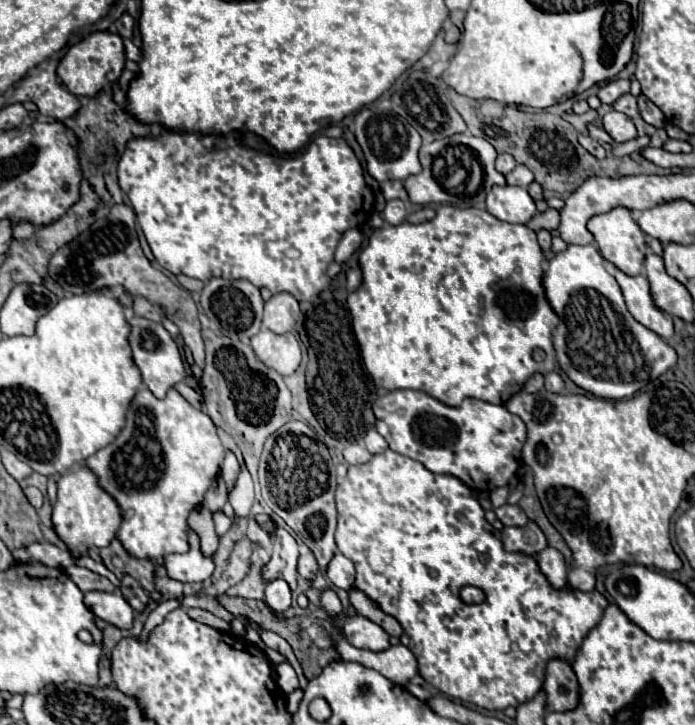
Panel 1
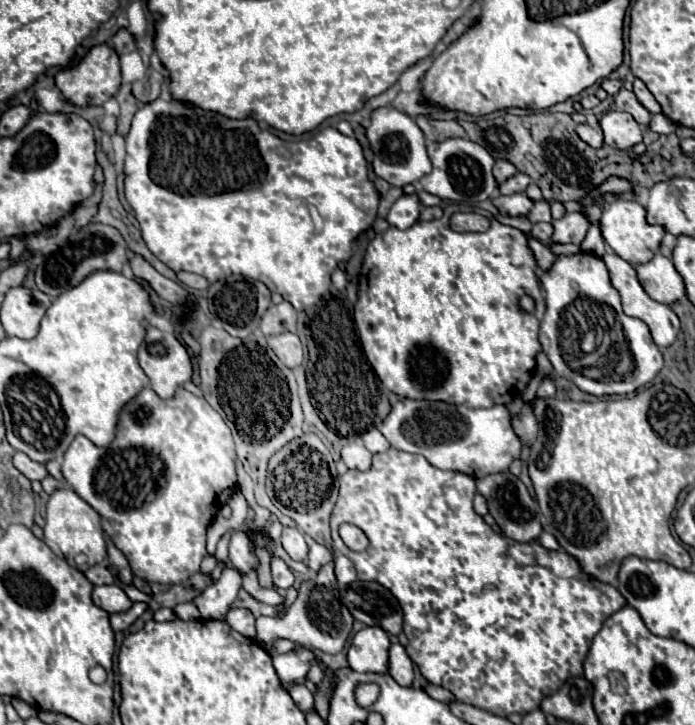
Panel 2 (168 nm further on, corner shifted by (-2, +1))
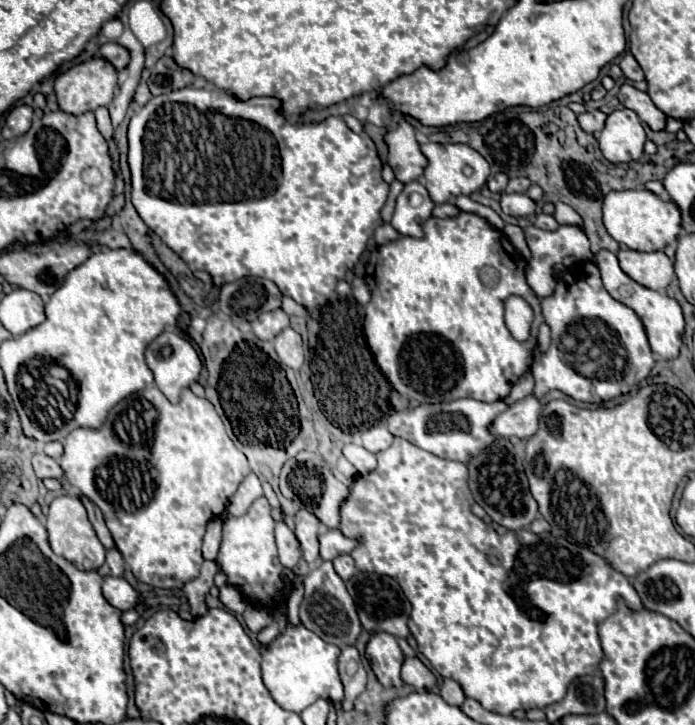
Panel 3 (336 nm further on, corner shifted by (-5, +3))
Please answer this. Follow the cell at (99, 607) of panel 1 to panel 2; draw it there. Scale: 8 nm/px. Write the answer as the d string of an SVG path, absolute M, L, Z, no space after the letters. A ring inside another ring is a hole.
M117 584L95 586L93 588L93 602L95 602L95 606L103 608L109 614L127 612L133 606L133 602L127 598L127 594L123 592L123 588L117 586Z

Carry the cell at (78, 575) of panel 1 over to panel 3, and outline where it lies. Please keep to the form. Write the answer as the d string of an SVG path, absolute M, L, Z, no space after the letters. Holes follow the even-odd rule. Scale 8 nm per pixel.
M108 552L108 560L104 564L104 568L100 570L102 576L110 574L110 576L122 576L124 572L124 562L118 558L118 552Z

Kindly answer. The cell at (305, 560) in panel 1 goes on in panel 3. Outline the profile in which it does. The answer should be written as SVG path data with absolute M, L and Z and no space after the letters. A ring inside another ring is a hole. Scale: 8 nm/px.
M322 530L320 532L320 556L324 560L334 560L340 554L350 554L356 548L356 542L352 538L342 536L342 532L336 530Z

